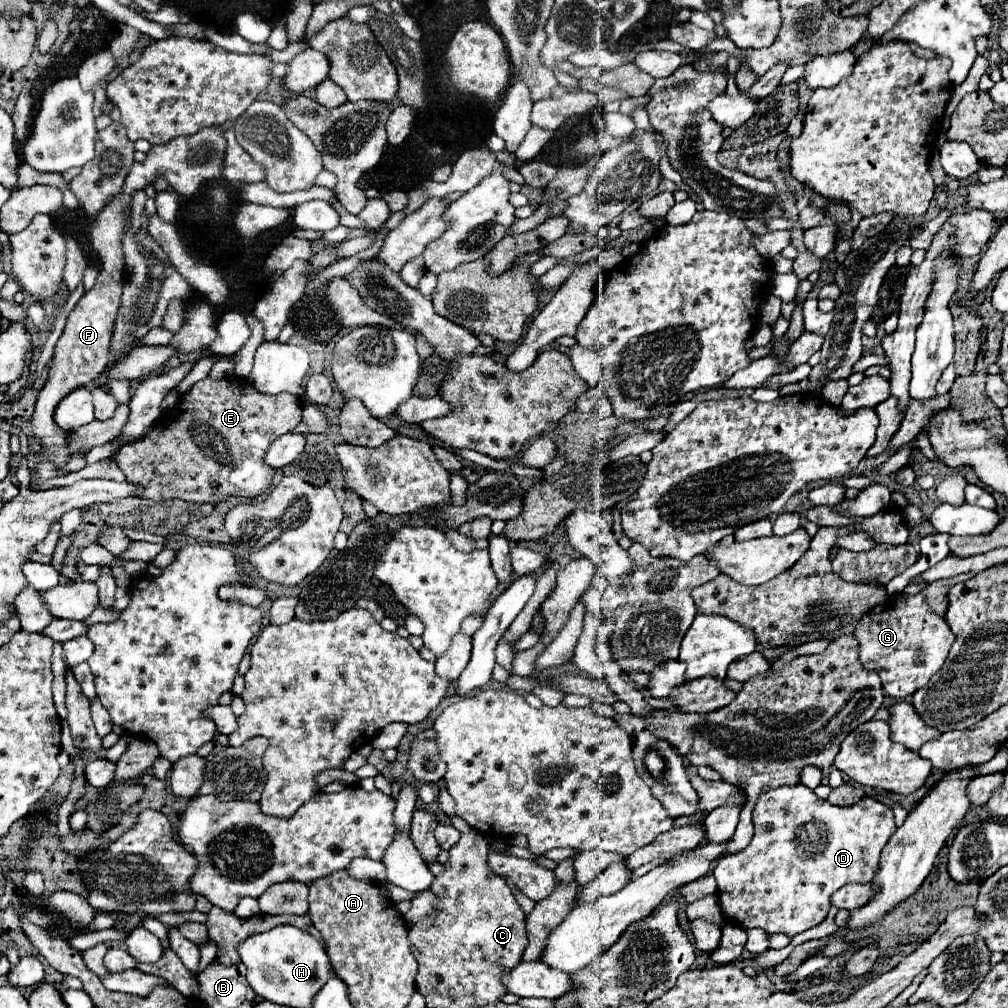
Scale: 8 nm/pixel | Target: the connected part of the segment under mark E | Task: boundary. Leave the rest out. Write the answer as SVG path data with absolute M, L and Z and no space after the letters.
M234 375L222 379L206 377L198 381L172 411L164 413L158 419L158 425L146 437L124 445L116 455L116 463L124 471L126 481L136 485L136 497L146 497L156 503L182 499L198 505L216 505L230 497L258 497L274 479L274 467L264 461L270 443L280 435L294 431L300 421L302 403L290 393L266 395L256 391L248 379Z

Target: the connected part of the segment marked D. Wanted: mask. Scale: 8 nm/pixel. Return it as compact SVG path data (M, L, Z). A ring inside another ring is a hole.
M798 783L798 785L786 787L786 789L770 789L770 793L764 793L758 799L758 805L754 807L754 831L756 831L754 833L754 839L750 841L750 845L744 851L734 853L734 855L728 855L728 857L722 857L722 861L718 861L718 865L714 867L714 877L718 881L718 903L720 903L720 909L722 909L722 913L724 913L724 917L728 921L734 921L736 925L740 925L744 929L760 927L760 929L764 929L768 933L784 933L788 937L794 937L794 935L798 935L798 933L802 933L806 929L812 929L812 927L820 925L826 919L826 915L828 915L828 911L832 907L830 897L840 887L844 887L846 883L866 883L866 881L872 881L874 879L876 871L880 869L878 867L880 865L880 853L882 853L884 845L888 843L888 839L894 835L896 825L894 825L894 813L892 813L892 809L886 807L886 805L882 805L880 801L876 801L872 797L862 797L858 803L848 805L848 807L834 807L828 801L818 799L812 789L808 789L808 787L804 787L804 785ZM810 825L818 825L818 827L824 827L824 829L820 833L814 833L814 831L806 829Z

